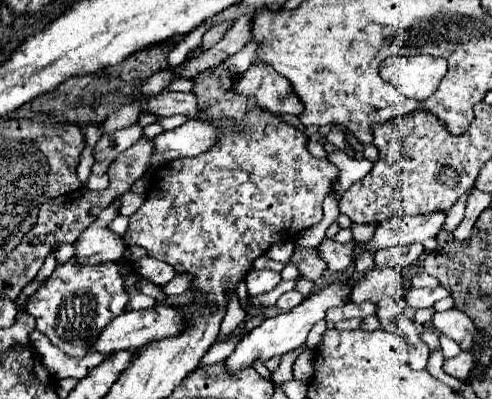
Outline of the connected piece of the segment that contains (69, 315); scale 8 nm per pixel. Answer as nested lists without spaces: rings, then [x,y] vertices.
[[[72,260],[56,266],[50,280],[28,300],[26,312],[34,316],[36,328],[50,338],[68,356],[86,356],[88,344],[98,338],[106,324],[126,310],[130,296],[124,290],[124,280],[114,262],[82,266]]]

